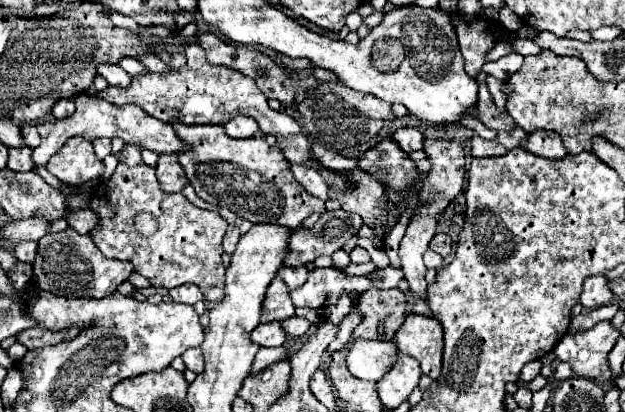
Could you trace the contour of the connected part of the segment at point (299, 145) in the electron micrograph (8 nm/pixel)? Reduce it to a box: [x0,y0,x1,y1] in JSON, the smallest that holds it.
[89,43,349,189]

